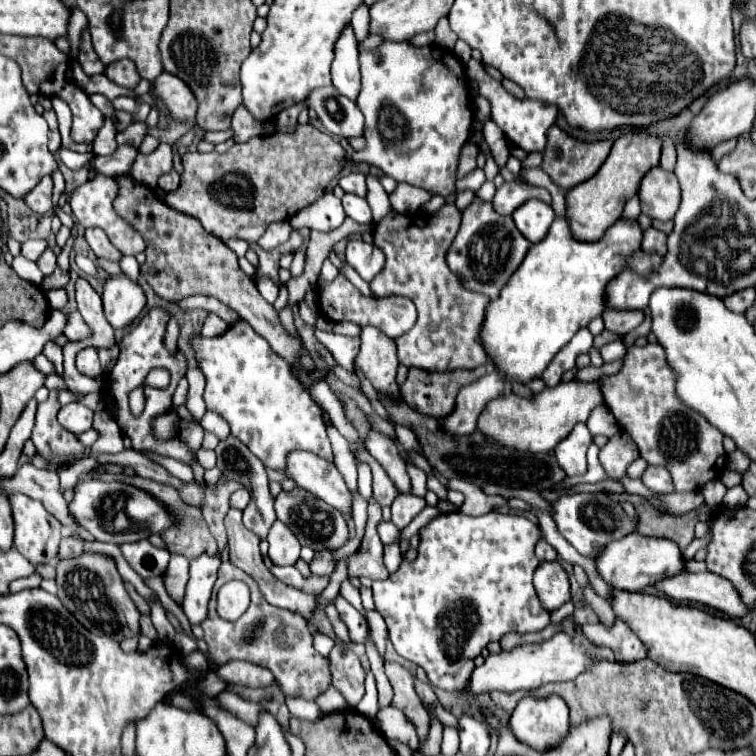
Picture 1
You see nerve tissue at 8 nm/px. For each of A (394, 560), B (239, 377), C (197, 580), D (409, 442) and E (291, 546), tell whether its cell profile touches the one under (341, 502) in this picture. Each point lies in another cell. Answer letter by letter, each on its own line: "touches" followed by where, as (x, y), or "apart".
A: apart
B: touches (306, 451)
C: apart
D: apart
E: apart

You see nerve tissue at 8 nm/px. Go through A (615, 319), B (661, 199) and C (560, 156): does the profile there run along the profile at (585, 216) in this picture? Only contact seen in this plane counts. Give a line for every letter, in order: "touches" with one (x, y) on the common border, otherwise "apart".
A: apart
B: touches (644, 176)
C: touches (596, 170)

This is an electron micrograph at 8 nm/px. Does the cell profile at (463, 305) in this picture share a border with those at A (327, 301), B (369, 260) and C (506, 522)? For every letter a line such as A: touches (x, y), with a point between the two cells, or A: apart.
A: touches (412, 303)
B: touches (384, 262)
C: apart

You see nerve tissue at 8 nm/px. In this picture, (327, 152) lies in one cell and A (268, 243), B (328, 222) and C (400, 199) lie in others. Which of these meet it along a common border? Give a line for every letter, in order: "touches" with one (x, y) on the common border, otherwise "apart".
A: touches (269, 225)
B: touches (306, 206)
C: apart

